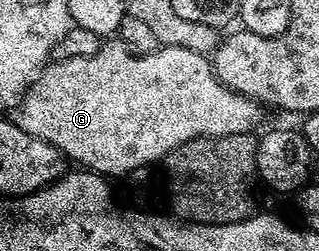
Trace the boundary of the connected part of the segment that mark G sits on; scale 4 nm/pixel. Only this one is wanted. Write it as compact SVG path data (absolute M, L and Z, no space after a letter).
M118 39L108 40L91 57L65 58L63 60L52 60L44 65L38 77L27 86L27 92L23 95L23 100L17 106L17 123L24 129L28 137L36 137L44 146L51 149L59 149L63 152L64 158L76 161L76 166L84 170L98 173L108 179L114 177L122 178L129 175L137 167L142 165L154 166L155 161L162 162L167 154L172 153L181 143L189 143L198 137L220 137L221 135L237 135L238 133L251 133L254 125L259 121L260 102L251 100L250 97L243 97L240 93L234 93L225 83L219 81L219 76L215 74L215 66L204 54L197 51L189 51L185 47L162 46L151 53L134 53L125 43Z

